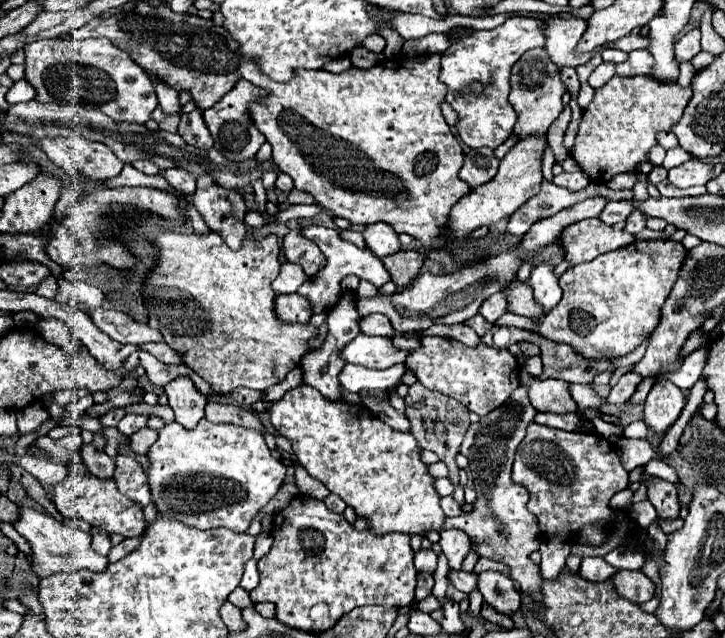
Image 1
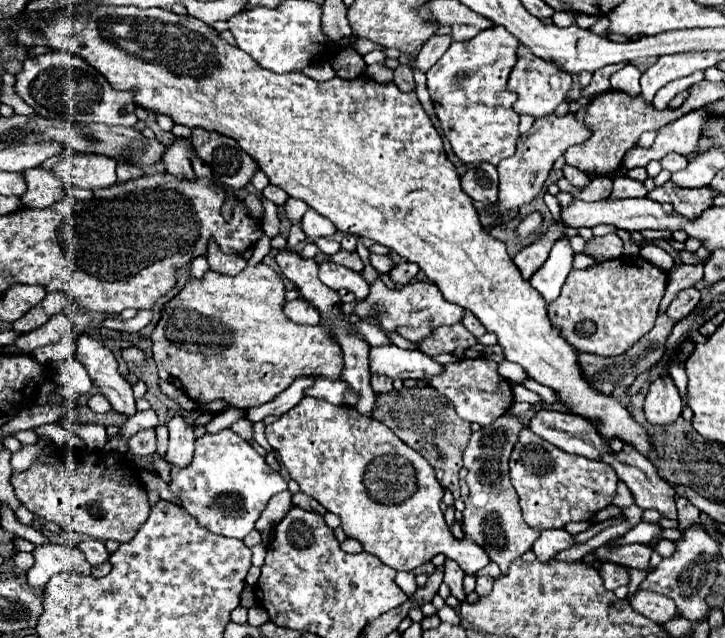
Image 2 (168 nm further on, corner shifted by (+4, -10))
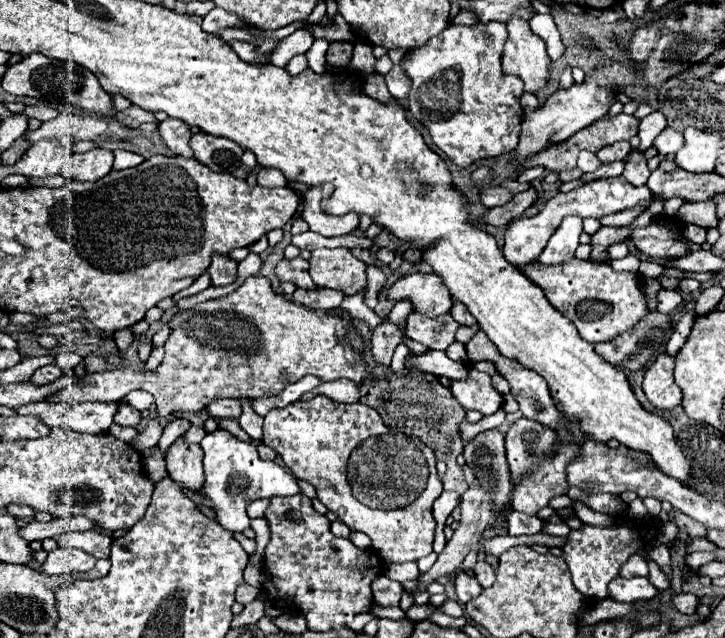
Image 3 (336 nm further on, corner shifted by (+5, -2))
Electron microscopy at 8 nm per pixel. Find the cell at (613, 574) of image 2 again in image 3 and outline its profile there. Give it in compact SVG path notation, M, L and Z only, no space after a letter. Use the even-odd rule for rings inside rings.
M636 554L628 560L628 564L622 568L620 576L624 578L632 578L632 576L648 576L648 562L644 556Z

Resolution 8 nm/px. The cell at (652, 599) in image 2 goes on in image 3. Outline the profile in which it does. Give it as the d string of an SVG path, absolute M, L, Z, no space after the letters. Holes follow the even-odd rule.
M680 594L674 598L674 606L682 612L682 614L696 614L698 608L698 598L694 594Z

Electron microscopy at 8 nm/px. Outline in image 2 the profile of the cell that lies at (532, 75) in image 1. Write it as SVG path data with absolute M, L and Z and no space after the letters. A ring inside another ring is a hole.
M519 46L517 54L519 54L519 60L517 60L517 64L515 64L515 68L511 70L511 76L509 76L509 90L517 94L517 102L513 104L513 108L519 114L527 114L527 116L533 116L533 118L553 114L555 108L567 98L567 92L571 88L571 74L567 74L565 70L557 68L555 64L545 62L543 58L535 56L525 46Z

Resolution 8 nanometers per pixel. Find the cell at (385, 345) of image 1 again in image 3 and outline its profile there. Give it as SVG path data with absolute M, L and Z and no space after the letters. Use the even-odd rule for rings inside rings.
M430 350L422 356L420 354L408 356L406 368L430 372L434 376L444 376L448 380L466 380L468 378L468 368L462 362L454 362L444 352L438 352L438 350Z

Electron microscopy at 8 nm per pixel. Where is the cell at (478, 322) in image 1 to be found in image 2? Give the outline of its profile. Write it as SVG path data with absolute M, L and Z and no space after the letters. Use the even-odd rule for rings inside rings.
M455 324L455 326L441 326L433 330L429 338L419 342L419 350L425 352L427 356L435 356L435 354L453 352L455 348L471 348L475 344L477 338L467 328L463 328L463 324Z

